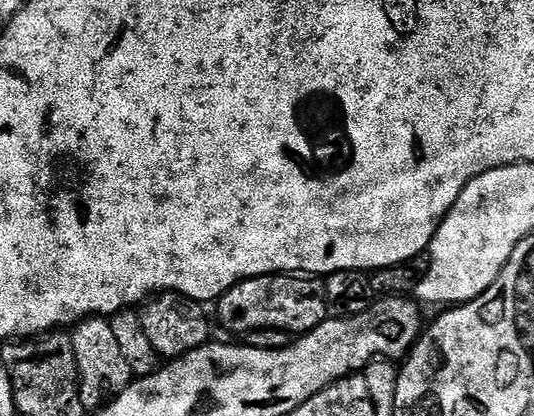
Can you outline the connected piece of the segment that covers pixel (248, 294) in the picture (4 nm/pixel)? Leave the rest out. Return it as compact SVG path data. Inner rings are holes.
M303 273L259 275L253 279L244 279L220 296L215 307L221 325L239 337L245 337L260 328L291 333L313 331L329 318L324 279Z

